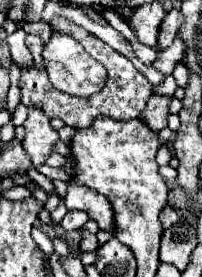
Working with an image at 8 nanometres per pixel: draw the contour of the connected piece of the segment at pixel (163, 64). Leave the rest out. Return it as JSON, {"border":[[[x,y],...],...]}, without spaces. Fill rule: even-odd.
{"border":[[[179,36],[173,40],[171,48],[165,48],[165,50],[159,50],[157,52],[157,60],[153,62],[153,66],[163,74],[163,76],[169,76],[173,74],[173,68],[175,64],[183,62],[183,40],[179,40]]]}

